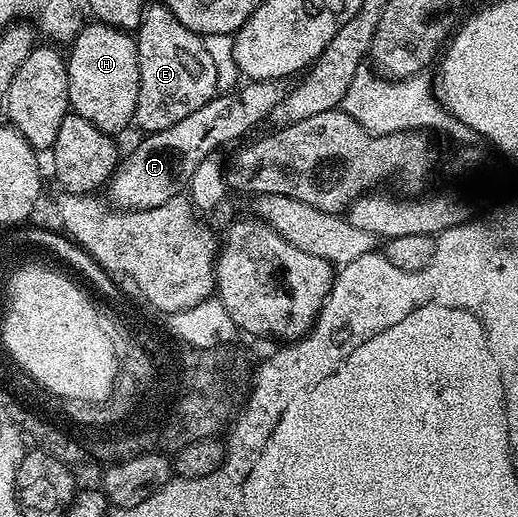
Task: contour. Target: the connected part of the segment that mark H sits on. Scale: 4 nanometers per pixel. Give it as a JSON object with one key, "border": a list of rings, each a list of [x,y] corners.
{"border":[[[89,21],[82,26],[68,50],[69,105],[72,114],[83,117],[83,121],[91,121],[95,129],[116,136],[117,131],[134,122],[135,105],[139,101],[139,57],[136,38],[119,27],[112,27],[100,21]]]}

